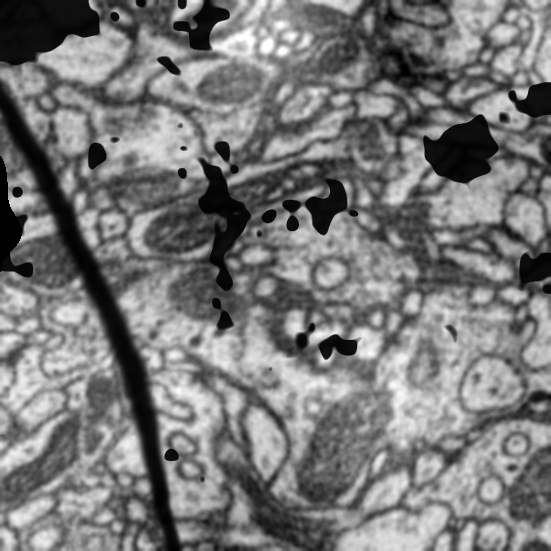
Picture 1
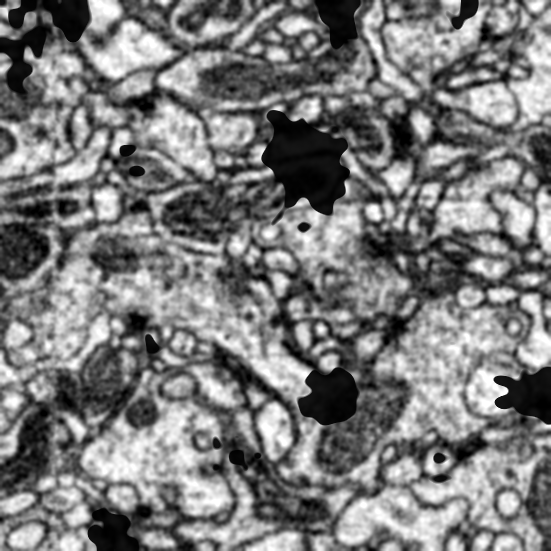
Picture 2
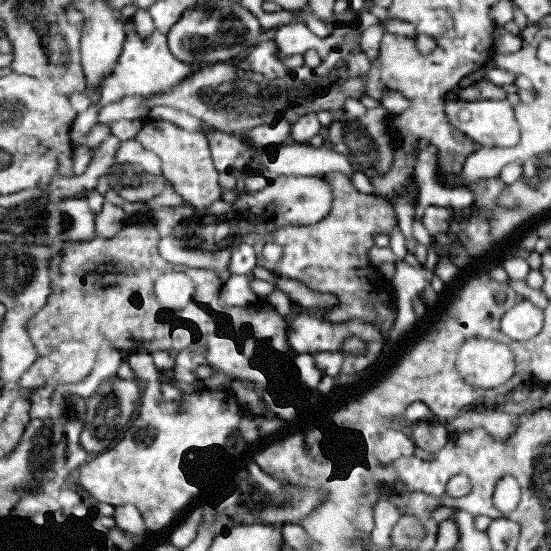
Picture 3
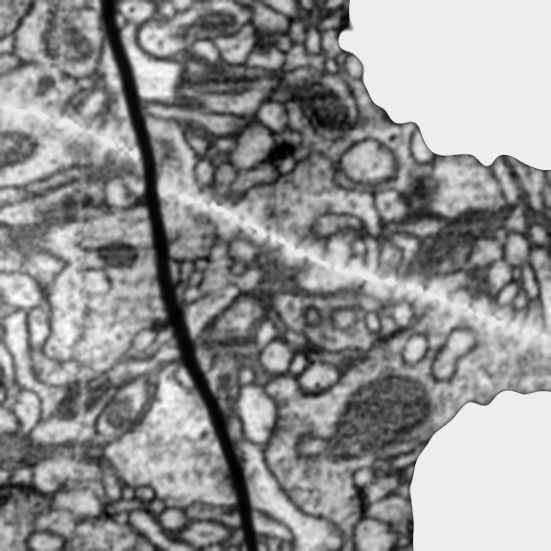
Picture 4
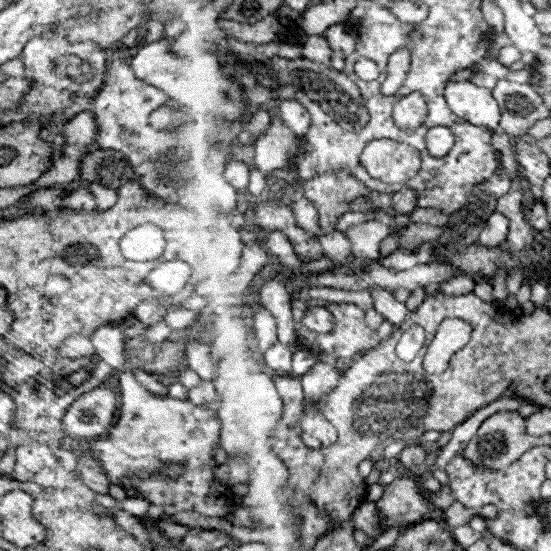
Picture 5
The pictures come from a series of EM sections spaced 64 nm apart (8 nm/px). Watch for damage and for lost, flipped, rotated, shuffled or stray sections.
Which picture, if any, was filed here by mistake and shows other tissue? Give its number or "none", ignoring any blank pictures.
none

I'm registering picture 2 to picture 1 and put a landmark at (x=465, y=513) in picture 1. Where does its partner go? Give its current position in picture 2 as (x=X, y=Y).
(x=481, y=516)

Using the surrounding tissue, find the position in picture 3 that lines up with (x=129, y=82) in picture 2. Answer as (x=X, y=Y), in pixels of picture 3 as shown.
(x=129, y=97)

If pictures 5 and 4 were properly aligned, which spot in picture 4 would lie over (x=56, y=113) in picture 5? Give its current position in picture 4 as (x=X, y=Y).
(x=56, y=97)

